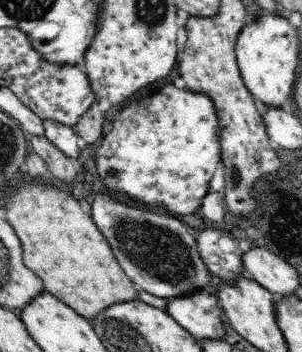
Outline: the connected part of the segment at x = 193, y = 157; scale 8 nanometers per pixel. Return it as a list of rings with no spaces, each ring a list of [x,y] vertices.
[[[171,83],[151,91],[137,105],[125,105],[117,111],[119,116],[111,123],[111,131],[105,132],[104,139],[99,141],[96,165],[99,175],[127,177],[103,177],[107,181],[104,184],[149,208],[161,207],[179,216],[193,216],[208,193],[209,180],[221,160],[215,111],[209,94],[179,89]]]

